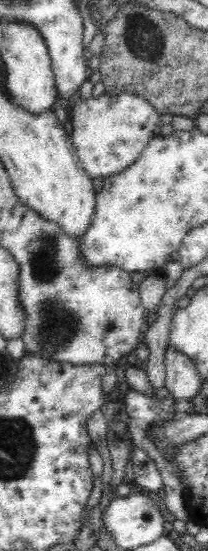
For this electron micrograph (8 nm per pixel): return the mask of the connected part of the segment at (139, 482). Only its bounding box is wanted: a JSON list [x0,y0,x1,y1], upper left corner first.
[131,446,162,495]

